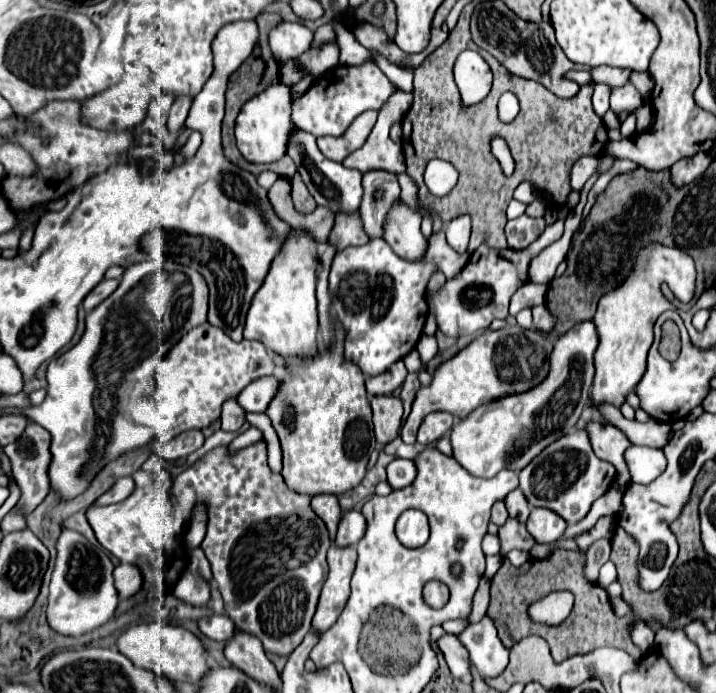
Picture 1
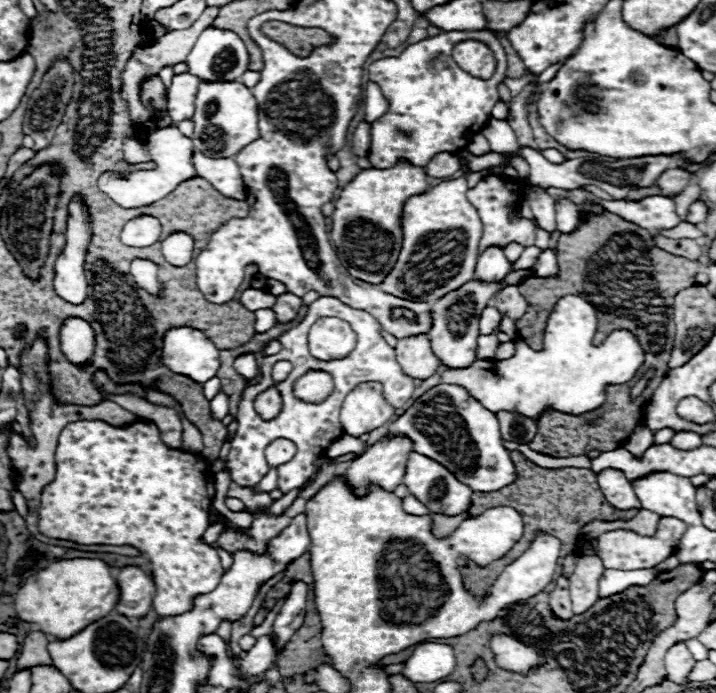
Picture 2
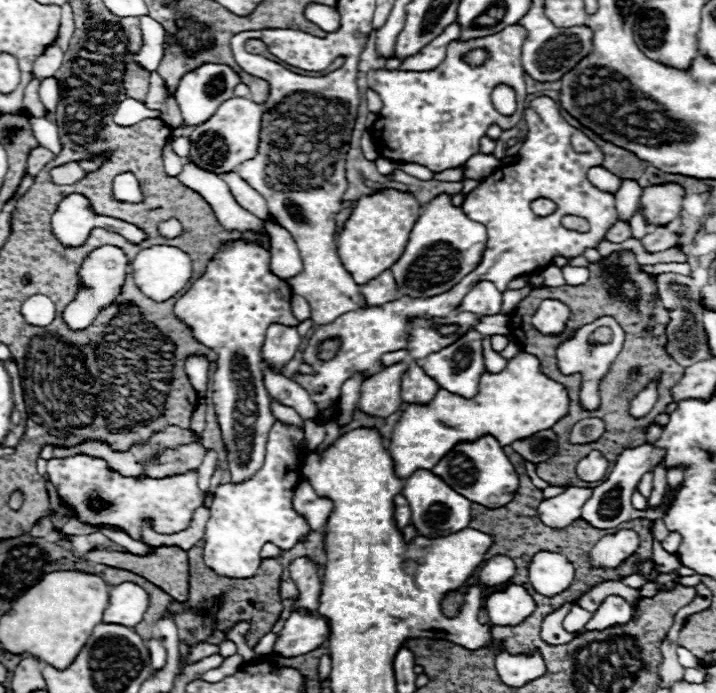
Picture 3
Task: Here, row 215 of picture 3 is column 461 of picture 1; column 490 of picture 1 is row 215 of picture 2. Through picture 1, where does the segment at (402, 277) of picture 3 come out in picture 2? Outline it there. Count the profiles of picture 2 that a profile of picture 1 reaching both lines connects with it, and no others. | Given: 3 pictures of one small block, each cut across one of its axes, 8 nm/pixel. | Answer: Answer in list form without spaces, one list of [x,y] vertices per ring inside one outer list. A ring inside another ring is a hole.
[[[466,178],[446,180],[420,196],[412,196],[402,212],[402,250],[396,266],[384,278],[380,288],[404,300],[434,302],[444,294],[472,280],[478,260],[478,242],[482,222],[476,208],[466,200]],[[436,232],[436,234],[430,234]]]

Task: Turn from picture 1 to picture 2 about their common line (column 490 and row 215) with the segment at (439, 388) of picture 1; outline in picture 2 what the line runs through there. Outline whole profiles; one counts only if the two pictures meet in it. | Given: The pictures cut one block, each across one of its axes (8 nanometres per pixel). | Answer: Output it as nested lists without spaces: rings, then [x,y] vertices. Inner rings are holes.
[[[400,160],[392,168],[364,168],[350,180],[334,200],[330,240],[340,264],[352,278],[368,284],[380,284],[394,268],[402,248],[402,208],[406,198],[422,194],[430,188],[424,166],[414,166],[410,160]]]

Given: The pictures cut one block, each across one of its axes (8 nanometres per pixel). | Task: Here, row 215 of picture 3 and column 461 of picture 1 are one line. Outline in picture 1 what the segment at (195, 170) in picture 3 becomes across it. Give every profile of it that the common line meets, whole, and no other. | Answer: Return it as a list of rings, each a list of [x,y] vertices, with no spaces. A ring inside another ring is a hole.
[[[462,214],[446,224],[444,234],[446,234],[448,244],[452,244],[452,248],[456,252],[464,252],[468,248],[470,230],[472,230],[472,218],[468,214]]]

